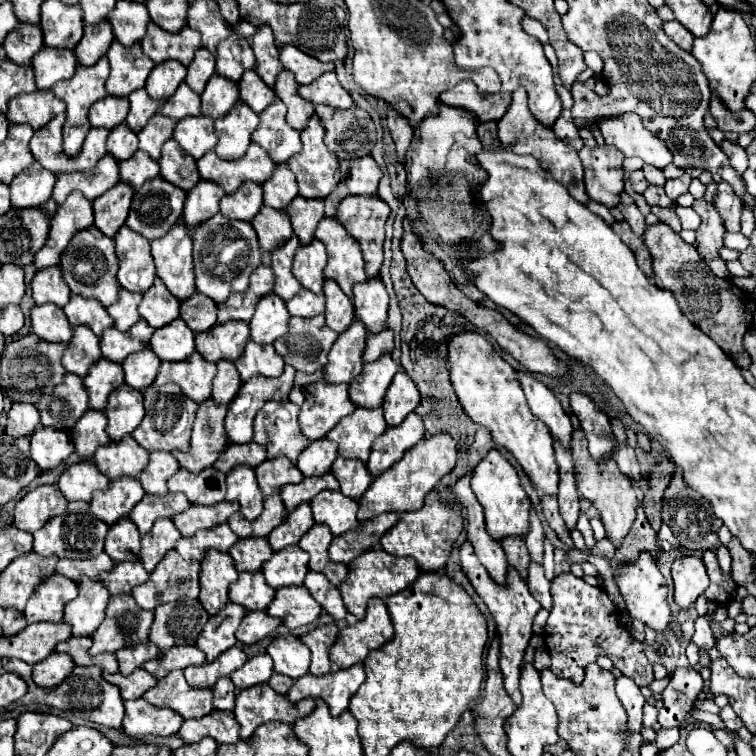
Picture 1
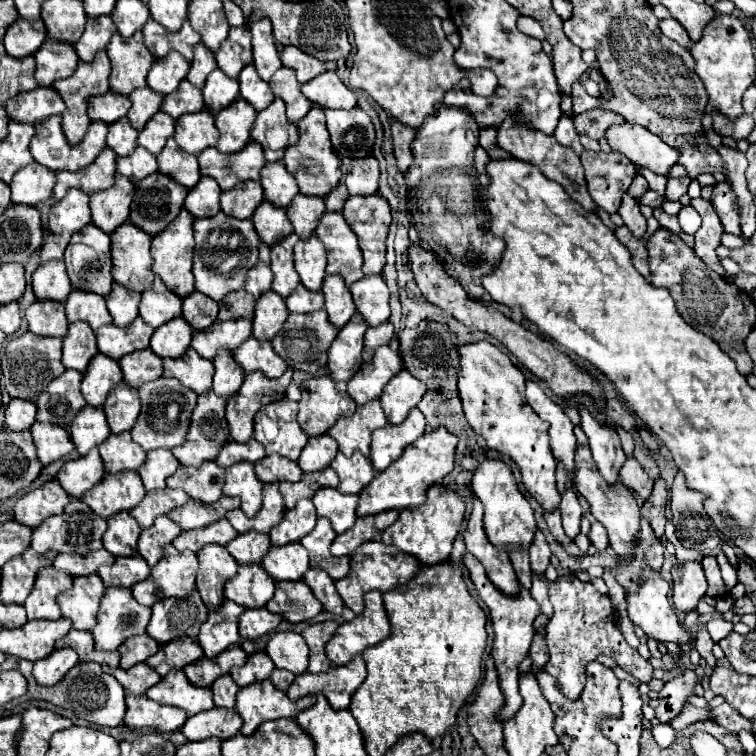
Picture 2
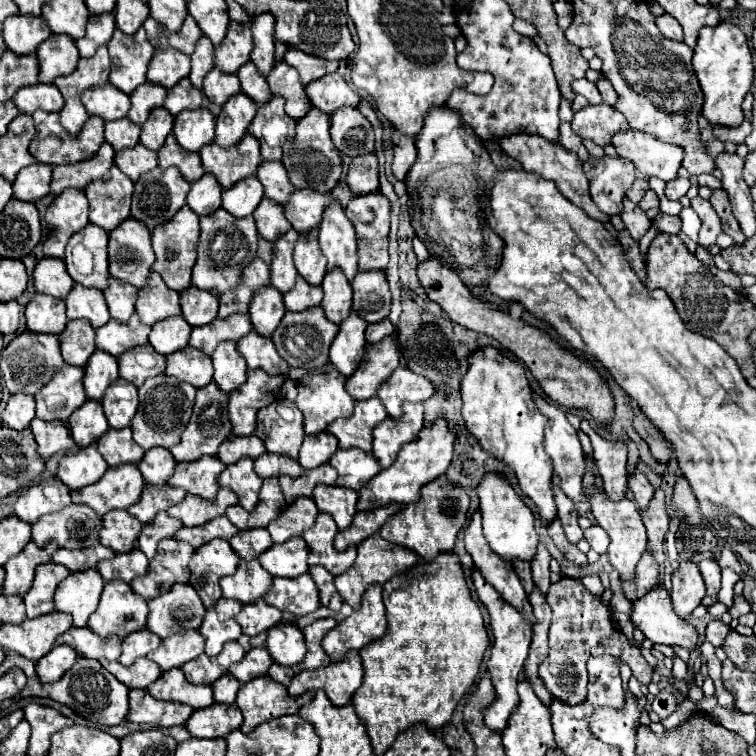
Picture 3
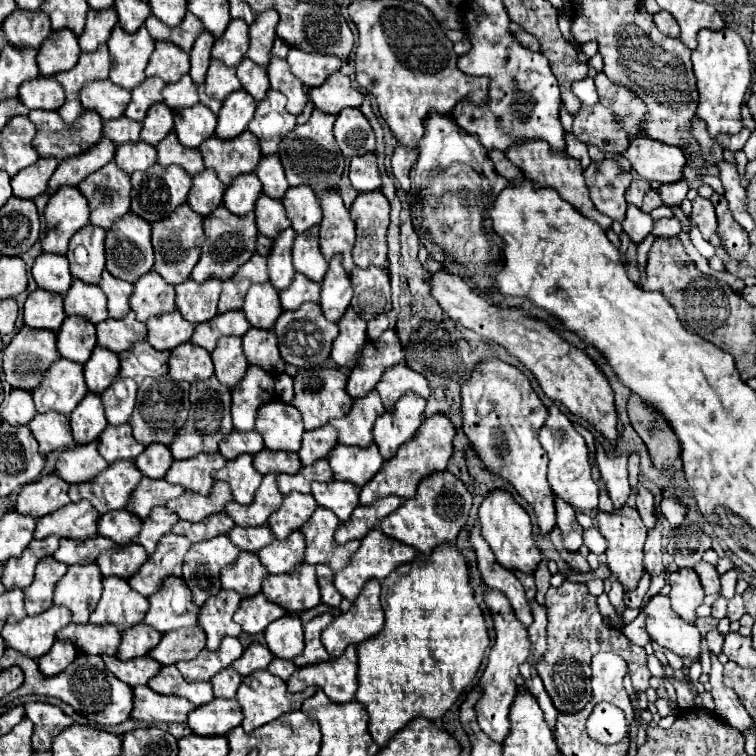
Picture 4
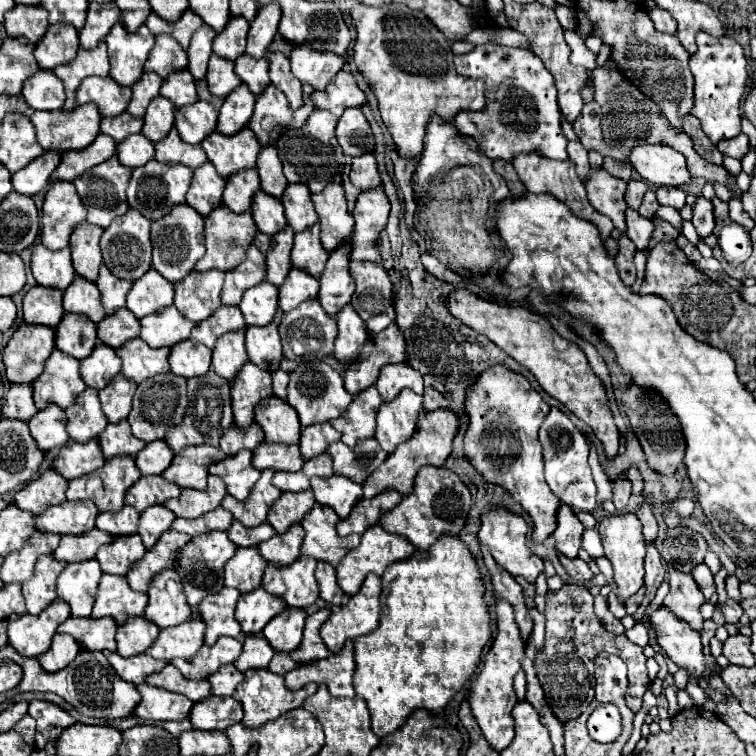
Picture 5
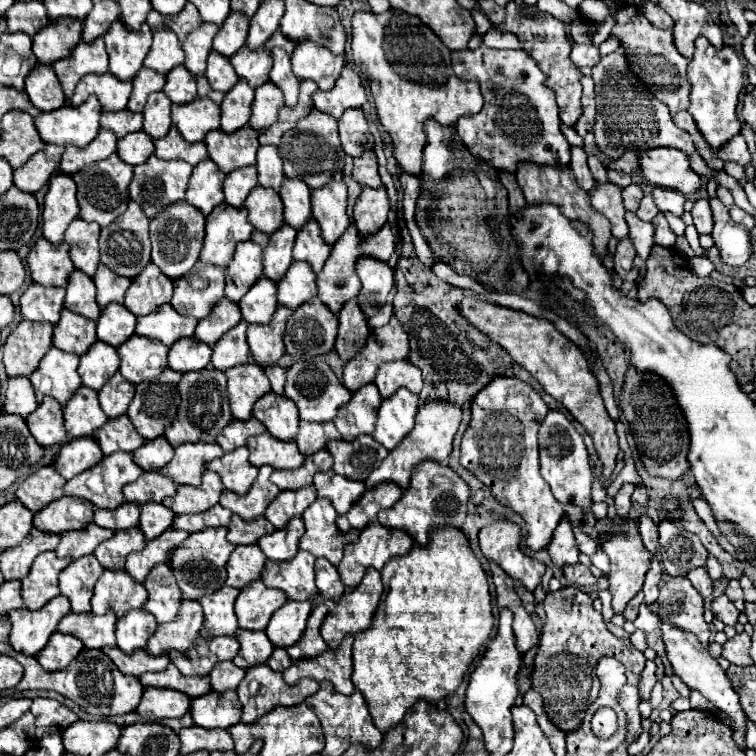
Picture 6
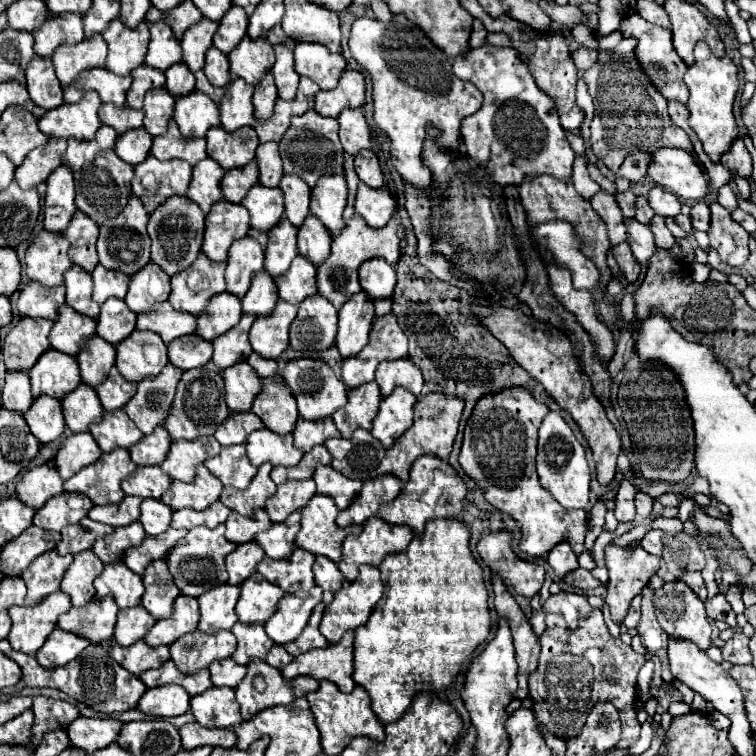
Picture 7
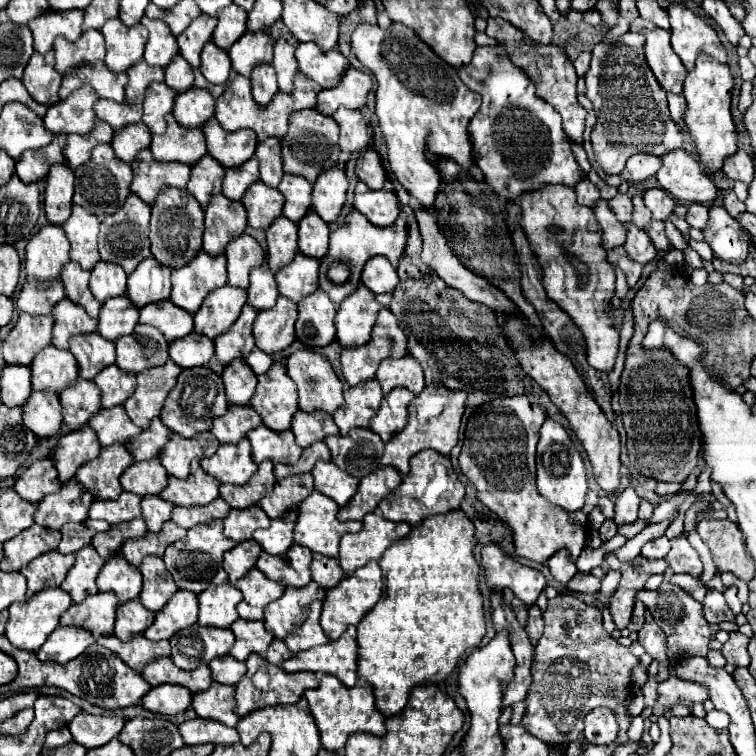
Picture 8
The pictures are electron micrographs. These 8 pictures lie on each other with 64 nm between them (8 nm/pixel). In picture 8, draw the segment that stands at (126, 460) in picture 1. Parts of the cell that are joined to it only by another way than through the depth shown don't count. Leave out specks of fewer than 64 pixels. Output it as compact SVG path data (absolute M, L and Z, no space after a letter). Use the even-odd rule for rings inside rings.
M122 406L102 408L96 416L92 416L92 420L88 424L96 430L102 446L110 446L114 442L124 444L132 436L140 434L140 428L128 418L128 414L124 412Z

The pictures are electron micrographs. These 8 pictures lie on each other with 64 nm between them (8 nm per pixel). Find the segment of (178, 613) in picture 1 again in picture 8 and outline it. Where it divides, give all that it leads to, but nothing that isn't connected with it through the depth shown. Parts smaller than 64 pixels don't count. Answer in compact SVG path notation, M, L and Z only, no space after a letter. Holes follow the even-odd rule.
M144 556L142 564L140 564L140 572L144 576L140 602L144 604L144 608L158 612L172 598L172 594L178 590L178 586L174 584L162 558L158 558L158 556Z

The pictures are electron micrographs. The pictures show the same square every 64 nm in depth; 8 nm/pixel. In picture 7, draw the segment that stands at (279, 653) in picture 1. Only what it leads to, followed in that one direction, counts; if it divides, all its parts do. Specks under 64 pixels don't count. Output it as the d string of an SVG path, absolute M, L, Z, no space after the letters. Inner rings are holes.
M314 586L308 592L294 592L286 594L280 604L276 604L276 612L268 622L264 624L266 634L276 642L276 644L286 644L300 636L304 630L312 608L322 600L322 590Z

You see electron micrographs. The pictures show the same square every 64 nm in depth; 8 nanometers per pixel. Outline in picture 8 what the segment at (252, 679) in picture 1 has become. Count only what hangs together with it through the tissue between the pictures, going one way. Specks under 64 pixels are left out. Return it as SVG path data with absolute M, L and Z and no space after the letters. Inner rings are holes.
M238 618L230 628L236 634L236 642L234 642L230 654L240 662L244 662L252 652L258 652L264 656L270 642L274 640L272 632L266 630L262 620L260 622L248 622L248 620Z

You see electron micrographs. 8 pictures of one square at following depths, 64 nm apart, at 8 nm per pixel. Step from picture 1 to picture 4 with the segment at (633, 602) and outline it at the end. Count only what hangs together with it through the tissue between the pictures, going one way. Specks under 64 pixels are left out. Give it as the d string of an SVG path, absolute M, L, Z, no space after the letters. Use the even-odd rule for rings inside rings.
M654 596L646 612L646 630L652 642L660 644L666 650L672 650L680 658L690 658L692 662L700 660L700 632L694 624L684 622L676 612L670 608L666 596Z

